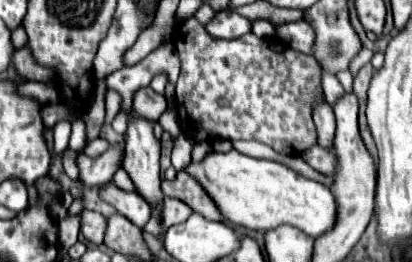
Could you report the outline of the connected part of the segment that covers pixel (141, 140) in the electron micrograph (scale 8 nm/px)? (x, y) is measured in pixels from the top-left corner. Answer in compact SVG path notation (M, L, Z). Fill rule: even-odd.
M134 115L128 119L128 131L124 135L126 139L126 153L124 153L124 169L130 175L130 179L136 185L136 191L152 205L152 219L146 223L144 231L152 233L154 237L160 237L162 227L158 223L158 217L162 213L162 191L160 191L160 141L154 135L152 129L152 121L148 121L148 117L140 117Z

